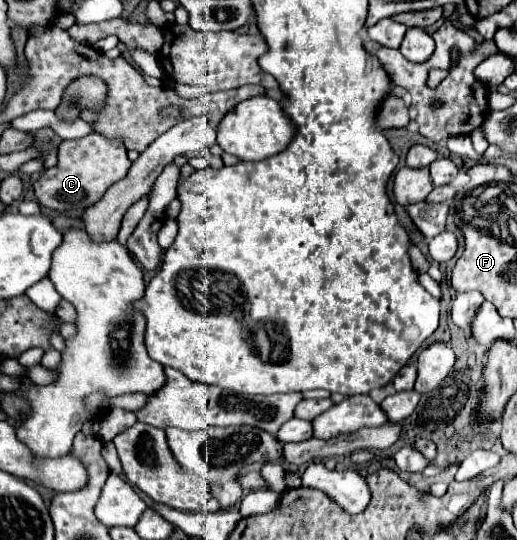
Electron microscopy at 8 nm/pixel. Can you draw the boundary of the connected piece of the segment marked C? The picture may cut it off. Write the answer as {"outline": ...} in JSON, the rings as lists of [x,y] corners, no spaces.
{"outline":[[[90,133],[80,139],[62,141],[58,147],[58,165],[46,169],[38,181],[34,181],[34,191],[40,205],[62,211],[62,213],[82,213],[86,207],[94,205],[104,197],[104,193],[124,179],[130,171],[130,159],[126,157],[126,147],[122,139],[112,139],[102,133]]]}

